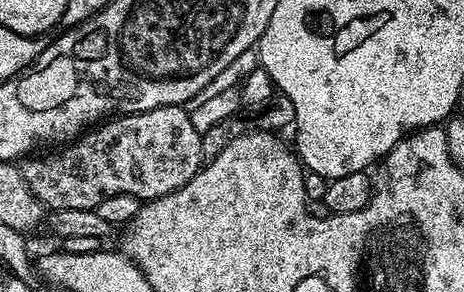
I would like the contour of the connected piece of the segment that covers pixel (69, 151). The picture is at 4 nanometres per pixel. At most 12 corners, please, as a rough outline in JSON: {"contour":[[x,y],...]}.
{"contour":[[185,106],[20,163],[50,211],[162,198],[203,165]]}

